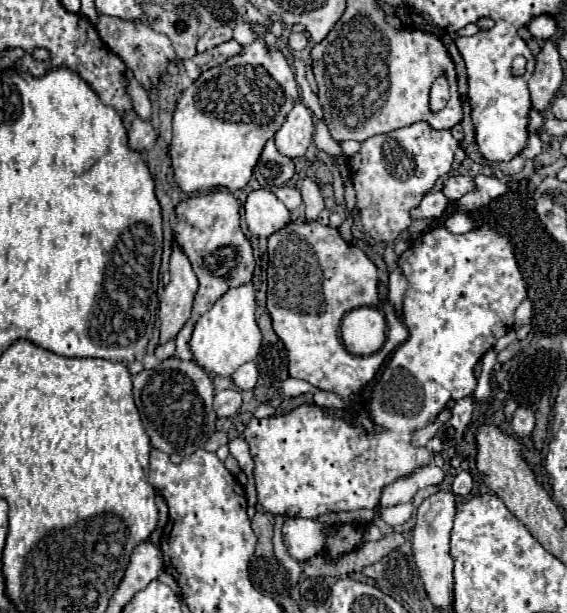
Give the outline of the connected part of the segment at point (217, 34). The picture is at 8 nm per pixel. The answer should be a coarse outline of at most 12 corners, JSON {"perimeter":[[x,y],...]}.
{"perimeter":[[227,24],[208,29],[200,41],[198,51],[212,49],[232,39]]}

